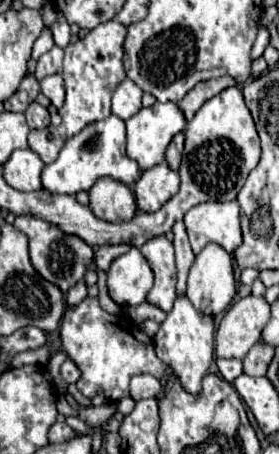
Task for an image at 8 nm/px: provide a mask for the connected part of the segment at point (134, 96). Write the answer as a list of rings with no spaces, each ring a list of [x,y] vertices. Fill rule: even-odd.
[[[125,79],[113,93],[111,113],[119,119],[129,119],[141,109],[141,95],[141,89],[131,79]]]

